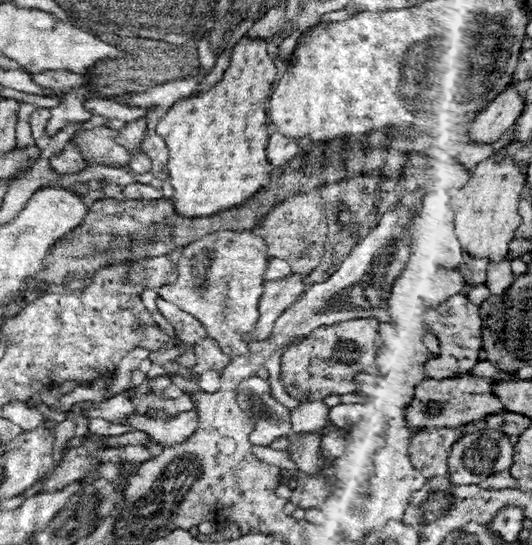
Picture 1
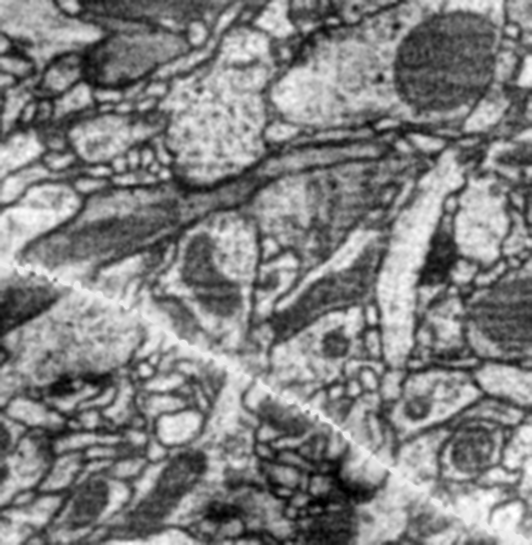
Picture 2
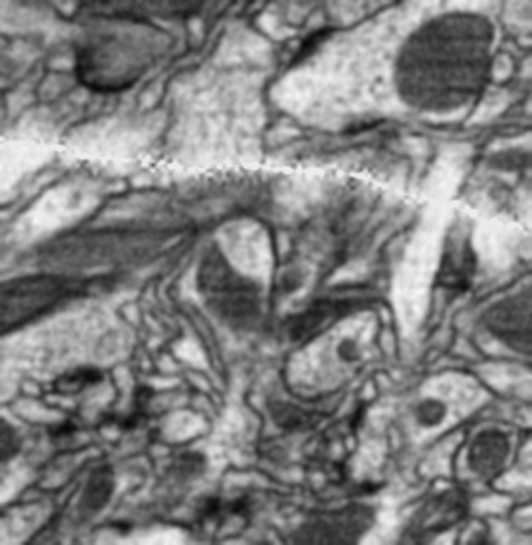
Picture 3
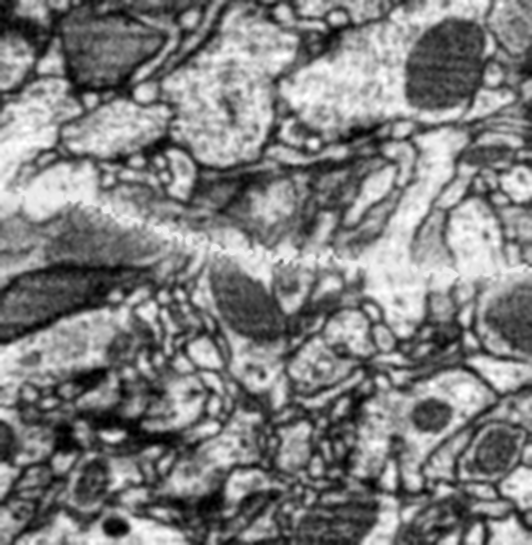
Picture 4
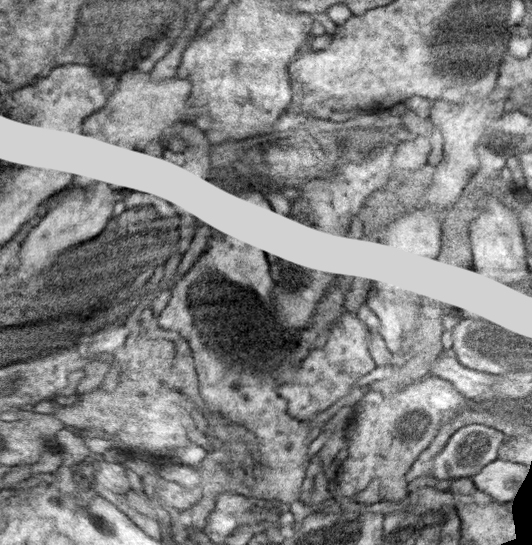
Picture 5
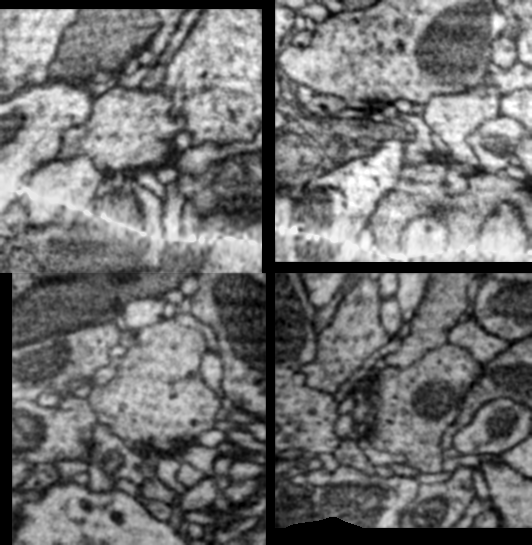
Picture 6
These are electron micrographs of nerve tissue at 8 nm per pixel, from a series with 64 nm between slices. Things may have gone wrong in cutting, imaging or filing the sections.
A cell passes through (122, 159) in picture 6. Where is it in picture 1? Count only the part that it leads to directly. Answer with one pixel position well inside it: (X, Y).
(99, 148)

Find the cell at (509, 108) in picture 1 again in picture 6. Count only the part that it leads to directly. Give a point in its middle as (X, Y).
(521, 77)

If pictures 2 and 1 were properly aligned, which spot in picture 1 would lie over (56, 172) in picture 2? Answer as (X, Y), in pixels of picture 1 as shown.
(61, 175)

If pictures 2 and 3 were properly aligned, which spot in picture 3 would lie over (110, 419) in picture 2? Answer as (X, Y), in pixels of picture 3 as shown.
(112, 417)

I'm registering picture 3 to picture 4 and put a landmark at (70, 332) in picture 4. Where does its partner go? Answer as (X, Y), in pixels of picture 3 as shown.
(62, 328)

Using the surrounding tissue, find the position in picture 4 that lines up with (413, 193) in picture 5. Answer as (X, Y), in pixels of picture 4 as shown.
(377, 223)

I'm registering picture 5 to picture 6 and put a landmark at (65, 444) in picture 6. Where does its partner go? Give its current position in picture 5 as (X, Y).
(29, 450)

